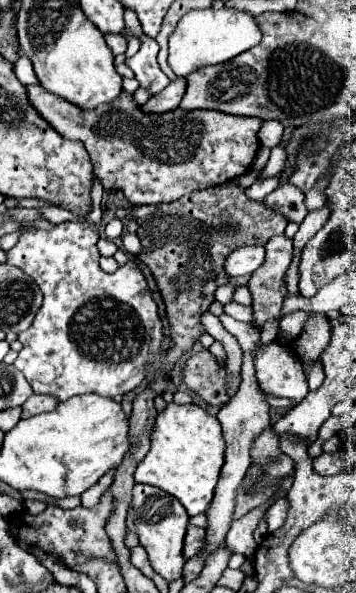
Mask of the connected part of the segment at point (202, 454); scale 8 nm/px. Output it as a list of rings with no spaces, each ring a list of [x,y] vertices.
[[[170,403],[164,413],[156,417],[152,431],[152,447],[146,459],[138,465],[134,477],[136,483],[160,487],[174,495],[188,511],[190,517],[206,513],[212,503],[214,487],[218,483],[220,469],[224,465],[226,441],[220,429],[220,421],[200,405],[176,405]]]

